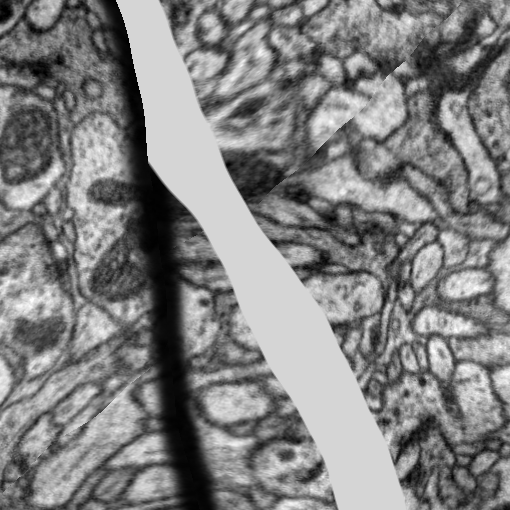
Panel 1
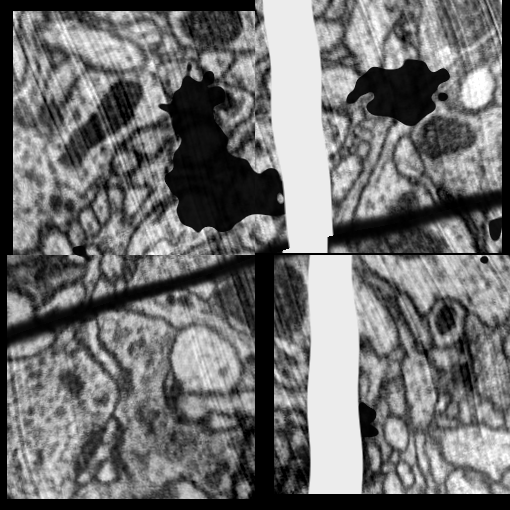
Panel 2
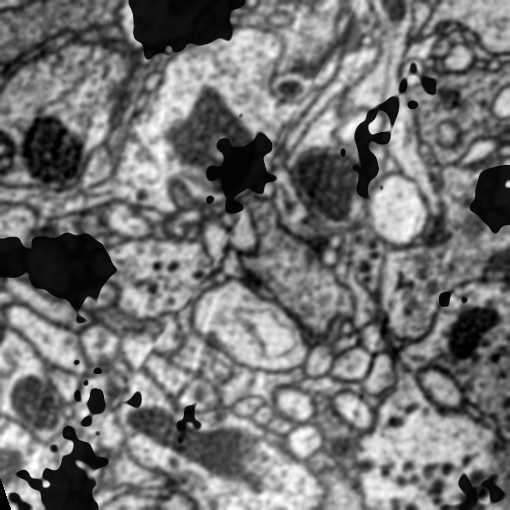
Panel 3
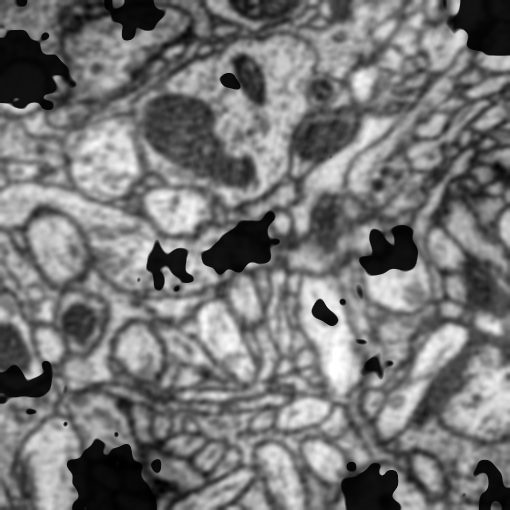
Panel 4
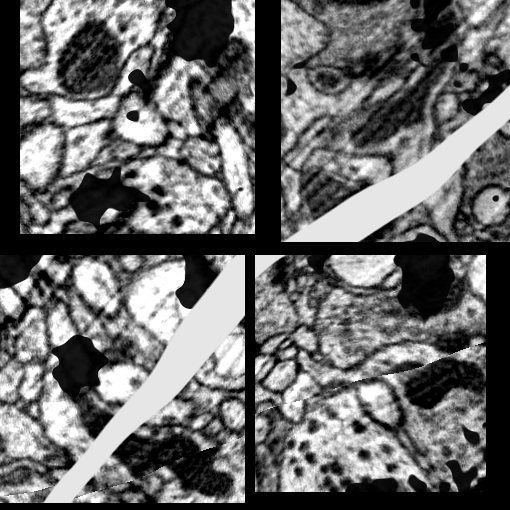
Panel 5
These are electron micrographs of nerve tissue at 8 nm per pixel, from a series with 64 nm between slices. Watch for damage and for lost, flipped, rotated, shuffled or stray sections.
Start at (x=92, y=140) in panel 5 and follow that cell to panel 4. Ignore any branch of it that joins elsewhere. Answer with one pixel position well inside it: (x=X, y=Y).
(x=21, y=171)

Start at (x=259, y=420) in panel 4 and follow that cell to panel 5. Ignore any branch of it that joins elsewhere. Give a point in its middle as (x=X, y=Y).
(x=262, y=365)

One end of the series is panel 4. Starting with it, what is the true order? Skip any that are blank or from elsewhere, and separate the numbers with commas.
4, 1, 2, 3, 5

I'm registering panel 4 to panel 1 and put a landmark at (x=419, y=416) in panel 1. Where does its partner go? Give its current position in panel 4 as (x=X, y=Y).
(x=156, y=479)

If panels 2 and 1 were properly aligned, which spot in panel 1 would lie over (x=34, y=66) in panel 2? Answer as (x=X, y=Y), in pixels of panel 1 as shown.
(x=418, y=483)

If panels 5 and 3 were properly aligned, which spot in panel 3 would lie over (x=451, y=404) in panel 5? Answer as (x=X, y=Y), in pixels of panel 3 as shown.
(x=492, y=348)

